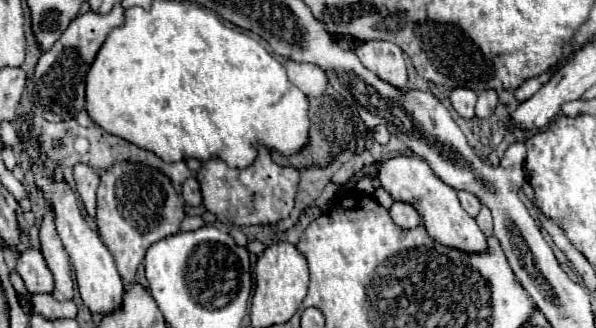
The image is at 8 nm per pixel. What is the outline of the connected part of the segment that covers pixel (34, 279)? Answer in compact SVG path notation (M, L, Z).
M31 248L21 252L17 260L17 272L31 294L51 294L55 288L53 274L47 268L45 258L39 250Z

